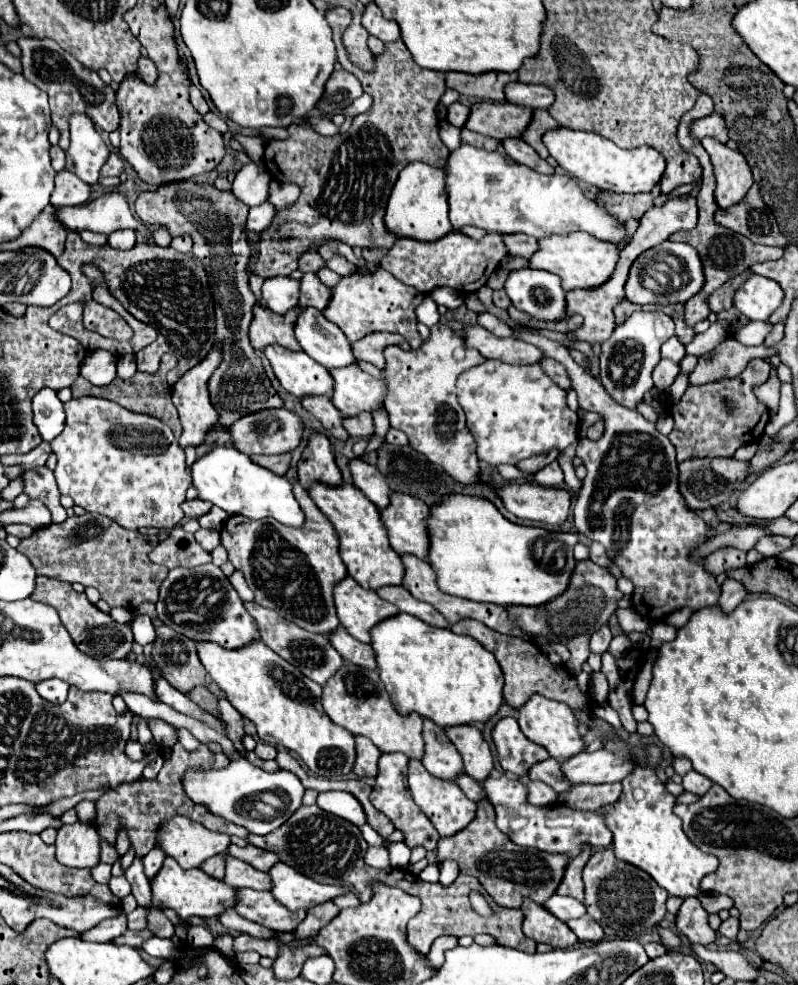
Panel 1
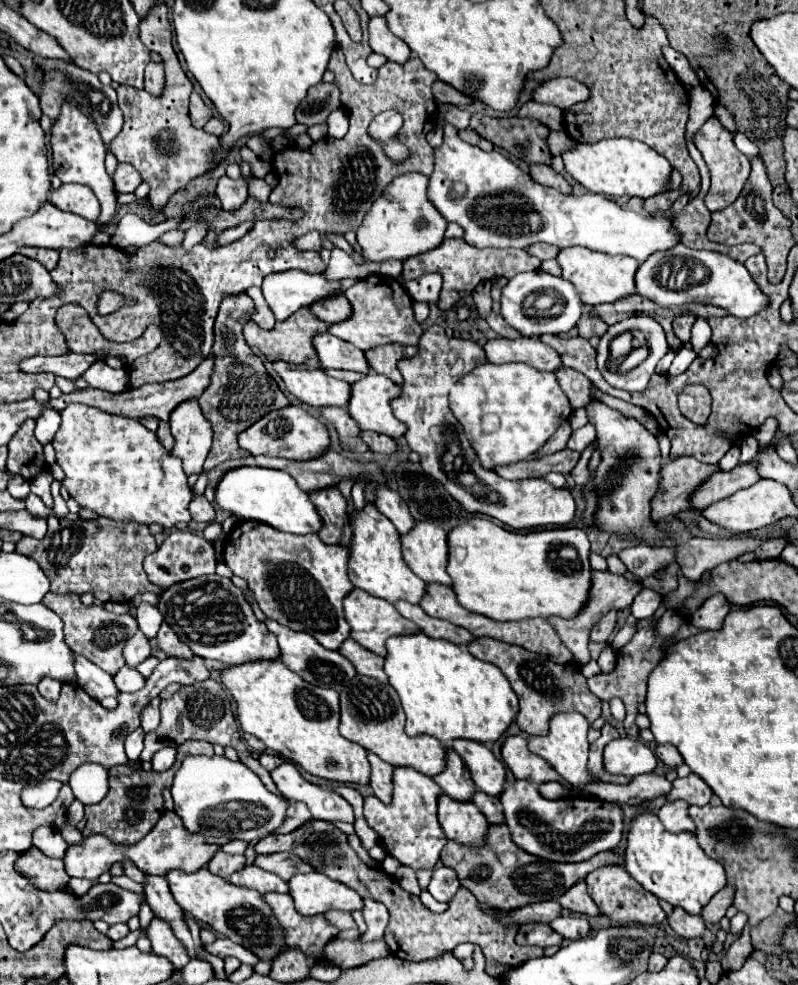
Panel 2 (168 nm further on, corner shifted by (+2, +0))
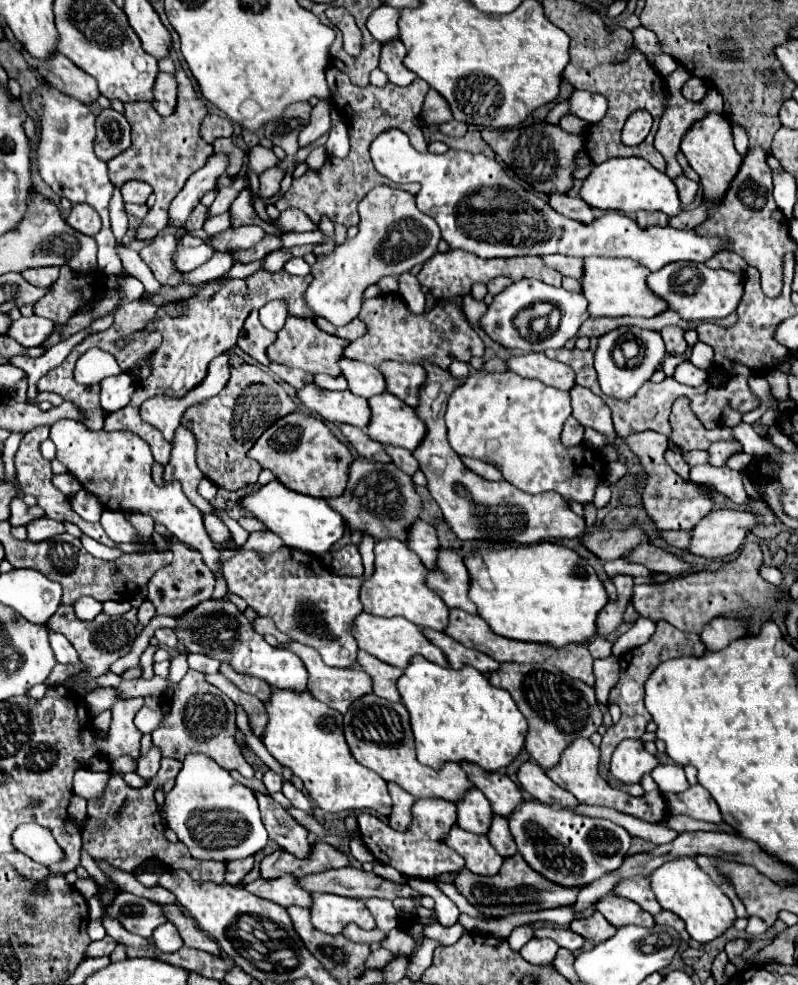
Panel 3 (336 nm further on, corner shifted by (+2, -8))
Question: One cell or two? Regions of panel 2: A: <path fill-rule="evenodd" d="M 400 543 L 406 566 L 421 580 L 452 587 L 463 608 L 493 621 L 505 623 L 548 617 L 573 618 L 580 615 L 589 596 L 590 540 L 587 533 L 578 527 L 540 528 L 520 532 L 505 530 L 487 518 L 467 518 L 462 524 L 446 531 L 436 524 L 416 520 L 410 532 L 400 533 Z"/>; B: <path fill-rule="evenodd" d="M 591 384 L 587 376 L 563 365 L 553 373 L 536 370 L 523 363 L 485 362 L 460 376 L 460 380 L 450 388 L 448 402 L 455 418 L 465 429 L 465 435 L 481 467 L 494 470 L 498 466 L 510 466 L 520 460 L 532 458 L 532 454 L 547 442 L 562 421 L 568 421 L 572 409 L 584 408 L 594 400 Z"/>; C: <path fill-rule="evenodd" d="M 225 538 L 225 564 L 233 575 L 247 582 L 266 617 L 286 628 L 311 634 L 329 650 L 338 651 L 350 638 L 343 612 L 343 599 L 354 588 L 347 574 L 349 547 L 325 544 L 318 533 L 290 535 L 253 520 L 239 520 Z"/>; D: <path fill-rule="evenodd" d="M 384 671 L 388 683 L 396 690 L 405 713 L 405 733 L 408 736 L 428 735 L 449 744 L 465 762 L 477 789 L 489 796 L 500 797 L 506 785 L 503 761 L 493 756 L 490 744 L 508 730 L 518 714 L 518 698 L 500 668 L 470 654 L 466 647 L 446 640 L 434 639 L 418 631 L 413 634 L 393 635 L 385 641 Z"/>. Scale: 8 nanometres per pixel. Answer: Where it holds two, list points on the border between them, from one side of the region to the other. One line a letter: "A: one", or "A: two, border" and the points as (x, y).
A: two, border (446, 531), (447, 563), (445, 570), (448, 573), (452, 586)
B: two, border (554, 372), (556, 382), (572, 408)
C: one
D: two, border (448, 743), (456, 738), (466, 738), (489, 744)

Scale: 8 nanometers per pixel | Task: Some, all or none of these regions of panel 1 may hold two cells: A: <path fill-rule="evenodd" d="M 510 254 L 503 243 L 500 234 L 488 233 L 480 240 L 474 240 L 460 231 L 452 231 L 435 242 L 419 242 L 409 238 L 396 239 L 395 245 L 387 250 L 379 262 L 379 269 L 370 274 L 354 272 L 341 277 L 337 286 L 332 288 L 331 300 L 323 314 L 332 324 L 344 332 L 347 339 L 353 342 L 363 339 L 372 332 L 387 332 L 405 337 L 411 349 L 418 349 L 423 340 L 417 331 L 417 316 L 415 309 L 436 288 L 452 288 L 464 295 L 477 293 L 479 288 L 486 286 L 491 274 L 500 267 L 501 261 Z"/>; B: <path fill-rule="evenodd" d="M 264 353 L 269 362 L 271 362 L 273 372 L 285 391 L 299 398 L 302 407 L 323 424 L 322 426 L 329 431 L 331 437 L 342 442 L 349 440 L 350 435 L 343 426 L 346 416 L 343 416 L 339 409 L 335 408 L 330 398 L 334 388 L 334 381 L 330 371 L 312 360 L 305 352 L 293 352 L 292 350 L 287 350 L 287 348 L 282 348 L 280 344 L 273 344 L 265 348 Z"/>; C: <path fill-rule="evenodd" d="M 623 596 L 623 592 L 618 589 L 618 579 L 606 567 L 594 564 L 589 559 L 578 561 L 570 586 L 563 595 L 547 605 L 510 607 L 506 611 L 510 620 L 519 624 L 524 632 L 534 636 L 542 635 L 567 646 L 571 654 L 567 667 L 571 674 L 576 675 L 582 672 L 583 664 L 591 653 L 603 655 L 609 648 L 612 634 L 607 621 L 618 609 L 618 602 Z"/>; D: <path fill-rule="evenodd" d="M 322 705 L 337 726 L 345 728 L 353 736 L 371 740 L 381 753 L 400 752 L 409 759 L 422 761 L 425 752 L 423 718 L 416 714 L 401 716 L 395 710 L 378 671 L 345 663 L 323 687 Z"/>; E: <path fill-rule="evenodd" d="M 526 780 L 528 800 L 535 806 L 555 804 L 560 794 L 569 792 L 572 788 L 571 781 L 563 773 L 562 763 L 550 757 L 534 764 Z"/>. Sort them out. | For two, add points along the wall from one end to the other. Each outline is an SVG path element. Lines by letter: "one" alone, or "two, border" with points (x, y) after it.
A: two, border (380, 267), (383, 267), (397, 279), (418, 290), (423, 295)
B: two, border (329, 397), (321, 394), (303, 396), (300, 399)
C: two, border (607, 624), (603, 623), (590, 636), (589, 648), (591, 652)
D: one
E: two, border (527, 781), (539, 779), (547, 783), (559, 794)

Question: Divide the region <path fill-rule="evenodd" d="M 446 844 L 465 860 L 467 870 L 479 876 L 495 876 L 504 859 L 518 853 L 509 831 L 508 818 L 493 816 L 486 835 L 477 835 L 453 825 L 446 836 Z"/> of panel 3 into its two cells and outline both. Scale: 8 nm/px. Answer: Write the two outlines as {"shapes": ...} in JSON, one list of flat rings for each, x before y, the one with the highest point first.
{"shapes":[[[494,815,493,820,490,821,489,833,486,836,497,854,502,856,503,859,510,858,510,856,518,853,513,835,509,831,508,818]],[[453,825,446,844,465,860,467,870,479,876,495,876,504,859,497,854,486,835,477,835]]]}

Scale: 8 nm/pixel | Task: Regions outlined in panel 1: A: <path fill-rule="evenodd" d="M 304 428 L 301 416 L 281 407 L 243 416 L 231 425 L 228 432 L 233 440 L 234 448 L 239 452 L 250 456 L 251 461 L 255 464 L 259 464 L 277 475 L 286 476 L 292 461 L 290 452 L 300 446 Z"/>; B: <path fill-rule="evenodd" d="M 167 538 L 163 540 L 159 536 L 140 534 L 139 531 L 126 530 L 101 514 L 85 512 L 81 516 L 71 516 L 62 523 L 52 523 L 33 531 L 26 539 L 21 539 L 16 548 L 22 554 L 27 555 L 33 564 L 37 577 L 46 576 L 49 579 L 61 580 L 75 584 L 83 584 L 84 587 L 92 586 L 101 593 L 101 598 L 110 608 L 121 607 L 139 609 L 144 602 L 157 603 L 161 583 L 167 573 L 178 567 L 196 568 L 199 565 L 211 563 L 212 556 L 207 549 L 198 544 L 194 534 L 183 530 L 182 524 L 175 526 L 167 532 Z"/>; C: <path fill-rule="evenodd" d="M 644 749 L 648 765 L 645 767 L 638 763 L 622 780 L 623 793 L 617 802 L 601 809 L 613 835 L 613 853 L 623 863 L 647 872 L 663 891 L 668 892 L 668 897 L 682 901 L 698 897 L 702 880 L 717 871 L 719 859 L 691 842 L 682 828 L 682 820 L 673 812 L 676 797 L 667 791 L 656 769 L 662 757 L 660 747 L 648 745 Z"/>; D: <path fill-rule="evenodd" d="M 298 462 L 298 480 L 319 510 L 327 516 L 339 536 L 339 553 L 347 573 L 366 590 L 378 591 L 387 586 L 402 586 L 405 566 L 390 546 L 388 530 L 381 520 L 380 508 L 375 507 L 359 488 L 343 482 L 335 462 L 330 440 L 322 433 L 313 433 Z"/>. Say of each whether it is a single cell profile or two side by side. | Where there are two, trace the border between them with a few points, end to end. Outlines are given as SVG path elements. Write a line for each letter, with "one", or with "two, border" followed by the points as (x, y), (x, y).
A: two, border (289, 453), (253, 453), (250, 457)
B: two, border (160, 539), (147, 555), (152, 562), (164, 566), (169, 571)
C: one
D: two, border (343, 483), (337, 486), (325, 486), (322, 483), (314, 483), (309, 488), (307, 494)

